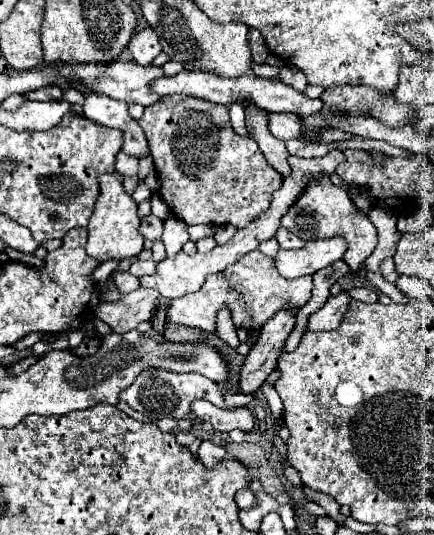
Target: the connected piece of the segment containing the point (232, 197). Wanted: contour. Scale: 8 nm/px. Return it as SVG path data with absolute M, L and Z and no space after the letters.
M172 95L150 105L138 123L148 137L162 181L158 195L186 225L208 223L242 229L268 209L274 189L282 185L282 175L270 167L258 143L232 131L226 105Z

